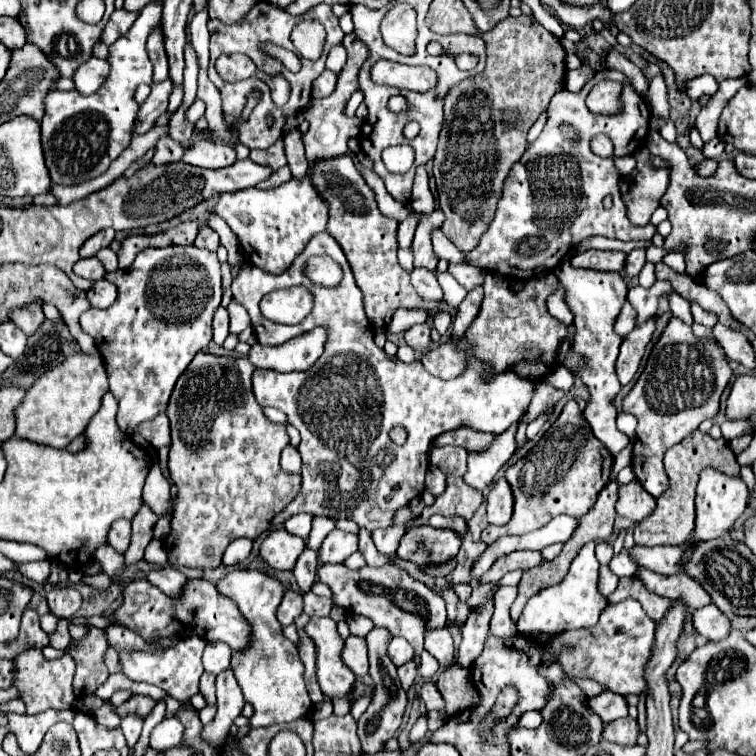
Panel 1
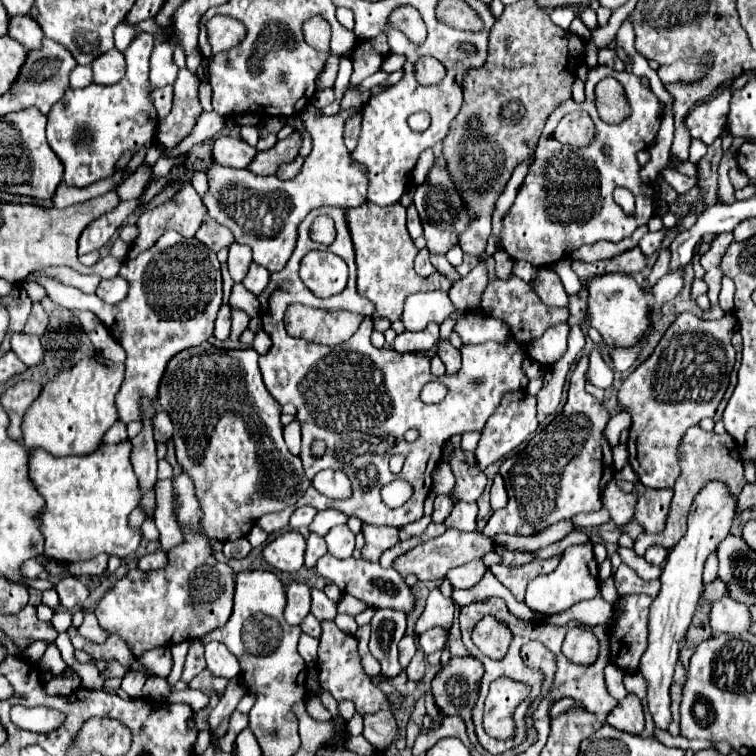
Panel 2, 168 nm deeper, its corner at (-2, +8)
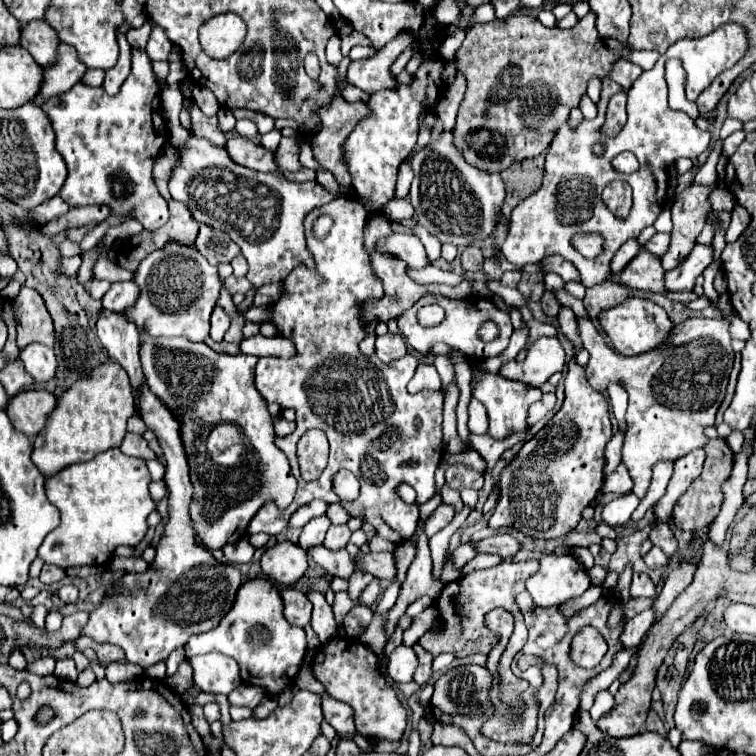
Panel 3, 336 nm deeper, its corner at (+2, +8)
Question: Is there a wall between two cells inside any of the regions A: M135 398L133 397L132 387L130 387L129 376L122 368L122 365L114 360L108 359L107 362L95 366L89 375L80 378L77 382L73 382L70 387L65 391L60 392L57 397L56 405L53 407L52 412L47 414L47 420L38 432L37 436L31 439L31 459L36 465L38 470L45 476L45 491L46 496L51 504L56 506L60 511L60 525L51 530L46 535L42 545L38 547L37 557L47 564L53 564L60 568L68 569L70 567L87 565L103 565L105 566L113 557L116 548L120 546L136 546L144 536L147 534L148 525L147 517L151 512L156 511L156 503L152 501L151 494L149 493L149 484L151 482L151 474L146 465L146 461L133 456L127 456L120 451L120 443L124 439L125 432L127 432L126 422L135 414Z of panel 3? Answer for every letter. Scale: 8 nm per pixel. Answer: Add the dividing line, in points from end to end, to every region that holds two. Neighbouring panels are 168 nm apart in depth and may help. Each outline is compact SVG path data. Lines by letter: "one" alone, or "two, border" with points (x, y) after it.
A: two, border (118, 447), (109, 447), (85, 461), (69, 463), (53, 475), (45, 477)

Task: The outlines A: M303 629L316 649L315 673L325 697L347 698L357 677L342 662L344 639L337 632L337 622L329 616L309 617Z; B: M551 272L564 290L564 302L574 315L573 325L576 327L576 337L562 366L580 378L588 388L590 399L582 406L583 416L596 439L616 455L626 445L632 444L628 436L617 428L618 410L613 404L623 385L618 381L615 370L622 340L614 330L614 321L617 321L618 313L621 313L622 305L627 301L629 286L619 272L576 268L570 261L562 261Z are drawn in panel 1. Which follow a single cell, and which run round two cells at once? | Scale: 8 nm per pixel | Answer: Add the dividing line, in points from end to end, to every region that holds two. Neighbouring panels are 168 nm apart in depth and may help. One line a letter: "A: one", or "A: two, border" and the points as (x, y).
A: one
B: one

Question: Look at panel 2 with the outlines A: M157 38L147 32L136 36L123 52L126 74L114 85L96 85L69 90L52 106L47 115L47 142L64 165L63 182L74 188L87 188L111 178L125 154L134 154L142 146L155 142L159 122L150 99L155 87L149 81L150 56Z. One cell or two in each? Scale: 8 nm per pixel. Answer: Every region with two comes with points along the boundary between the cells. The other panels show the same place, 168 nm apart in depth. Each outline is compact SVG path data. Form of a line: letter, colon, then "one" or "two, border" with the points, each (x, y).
A: one

